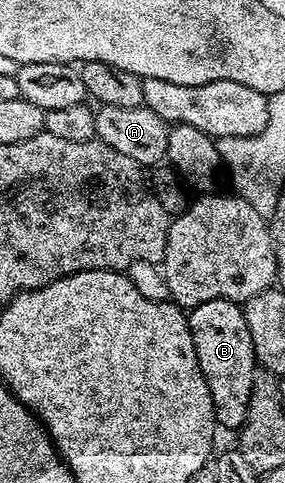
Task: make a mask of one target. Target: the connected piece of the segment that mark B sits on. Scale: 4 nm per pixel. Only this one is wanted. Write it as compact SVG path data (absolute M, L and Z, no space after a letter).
M217 298L194 307L189 311L188 321L200 372L204 372L208 392L212 392L214 421L221 429L223 426L237 432L246 423L248 400L252 396L252 376L256 369L252 332L248 332L245 309L239 303Z

